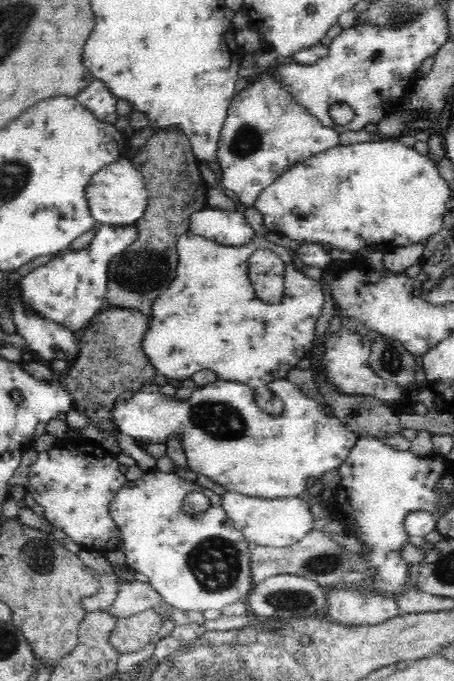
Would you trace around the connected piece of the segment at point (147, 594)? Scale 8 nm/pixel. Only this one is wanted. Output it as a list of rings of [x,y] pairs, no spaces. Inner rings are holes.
[[[120,580],[118,597],[107,611],[120,621],[132,614],[154,609],[156,606],[160,607],[163,603],[166,601],[156,593],[156,590],[152,589],[151,585],[148,585],[148,582]]]

